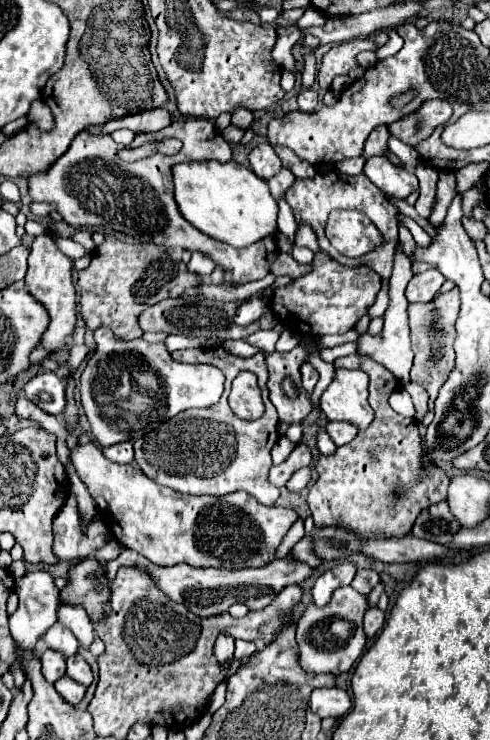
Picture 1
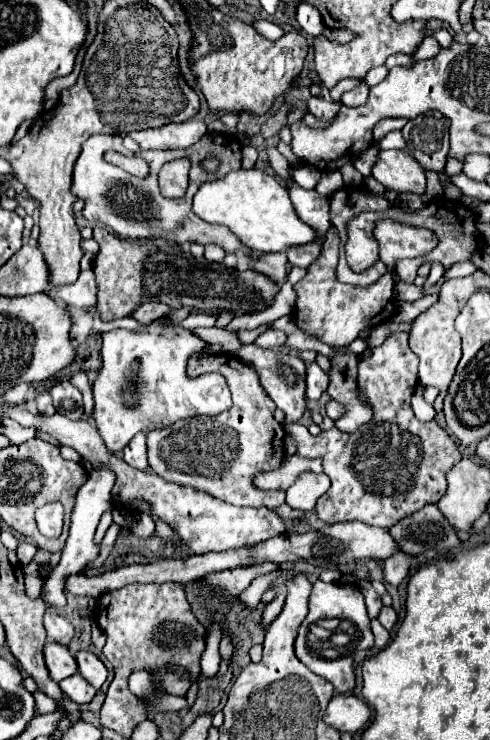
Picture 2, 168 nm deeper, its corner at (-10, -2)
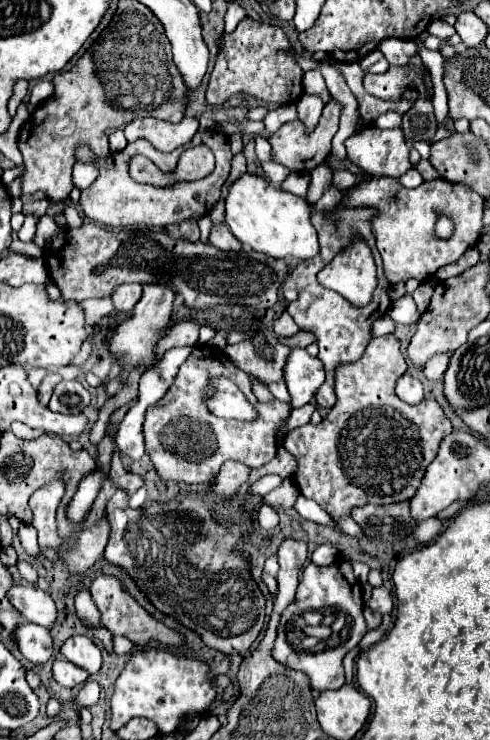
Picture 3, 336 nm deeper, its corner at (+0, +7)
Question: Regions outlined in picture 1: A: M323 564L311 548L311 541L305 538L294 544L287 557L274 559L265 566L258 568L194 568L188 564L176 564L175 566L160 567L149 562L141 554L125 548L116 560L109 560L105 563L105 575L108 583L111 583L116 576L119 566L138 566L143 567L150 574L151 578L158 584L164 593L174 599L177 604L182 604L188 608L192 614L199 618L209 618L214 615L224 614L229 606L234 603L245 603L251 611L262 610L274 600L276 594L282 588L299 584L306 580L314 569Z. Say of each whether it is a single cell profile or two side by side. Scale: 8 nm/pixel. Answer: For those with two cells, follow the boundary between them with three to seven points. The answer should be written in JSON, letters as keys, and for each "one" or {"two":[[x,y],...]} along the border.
{"A":{"two":[[286,558],[299,560],[313,569]]}}

